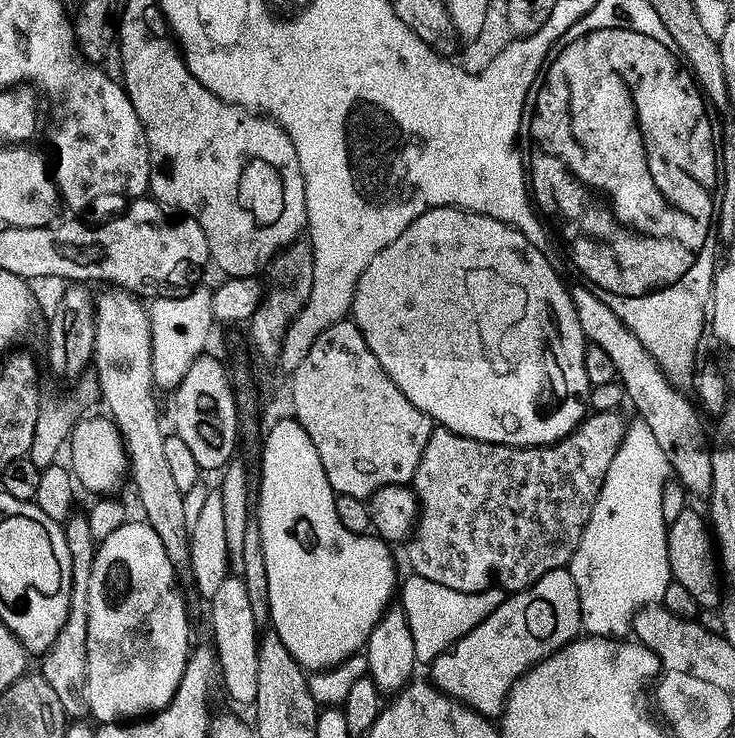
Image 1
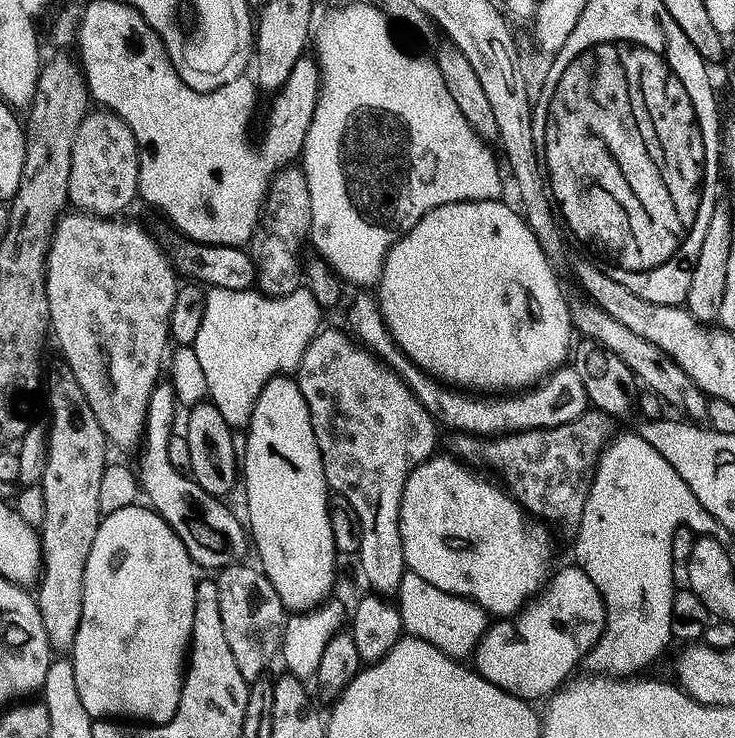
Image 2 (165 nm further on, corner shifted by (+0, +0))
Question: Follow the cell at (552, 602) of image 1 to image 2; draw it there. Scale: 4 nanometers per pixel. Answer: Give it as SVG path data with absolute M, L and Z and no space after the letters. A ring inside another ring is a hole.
M579 566L571 567L557 567L544 587L515 616L497 619L485 632L474 653L474 671L486 682L529 702L536 702L539 696L551 697L573 675L572 667L577 667L578 658L583 658L600 641L604 632L604 603L588 575Z

